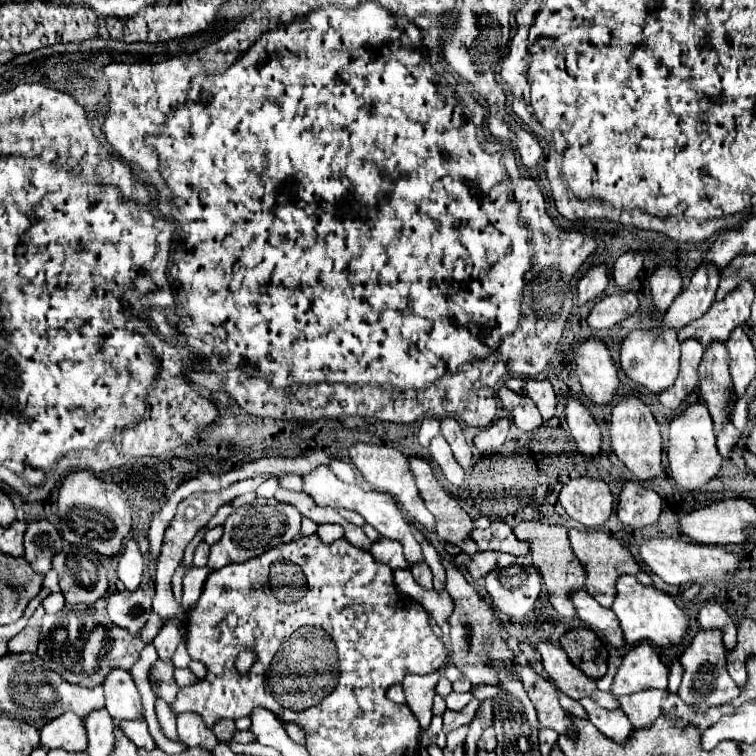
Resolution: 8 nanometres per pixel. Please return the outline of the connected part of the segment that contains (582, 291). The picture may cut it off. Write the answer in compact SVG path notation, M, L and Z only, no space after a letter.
M595 265L577 279L577 299L579 305L585 305L591 299L597 299L609 283L609 273L605 265Z

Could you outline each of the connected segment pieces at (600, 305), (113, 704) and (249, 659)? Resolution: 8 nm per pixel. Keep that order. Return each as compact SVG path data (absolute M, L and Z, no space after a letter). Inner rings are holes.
M625 291L619 295L607 295L595 303L595 307L591 309L587 317L587 323L593 329L607 329L631 317L637 311L637 307L639 307L639 299L633 291Z
M113 669L105 681L105 709L117 721L123 719L137 719L143 717L141 695L127 671Z
M241 651L239 657L237 657L237 661L235 661L235 667L237 667L237 671L247 673L247 671L253 667L253 663L255 663L253 651Z

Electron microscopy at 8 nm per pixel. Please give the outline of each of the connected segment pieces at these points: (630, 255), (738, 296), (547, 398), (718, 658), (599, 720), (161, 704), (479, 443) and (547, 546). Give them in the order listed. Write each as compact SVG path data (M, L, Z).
M627 251L623 253L613 267L613 279L619 287L625 287L643 267L643 255L635 253L635 251Z
M741 283L741 287L725 295L721 303L713 303L709 311L701 315L701 319L695 319L693 323L689 323L689 327L677 331L679 341L697 339L703 347L713 341L727 341L729 333L749 319L753 293L755 283Z
M535 385L535 387L533 387L533 391L531 391L529 395L531 395L531 399L535 401L535 405L539 407L539 411L541 411L543 419L545 419L545 421L549 421L549 419L555 415L555 405L557 405L555 393L547 393L547 391L543 391L543 387L541 387L541 385Z
M701 629L693 637L693 643L681 653L679 661L685 667L685 675L683 675L677 695L687 705L705 709L705 707L713 707L713 705L731 703L739 695L739 687L733 683L733 679L727 673L727 649L721 641L721 631L703 631Z
M583 697L579 703L585 707L589 721L601 733L605 733L609 739L625 741L629 737L629 733L633 731L627 715L621 709L605 709L605 707L597 705L593 699L587 699L587 697Z
M157 699L157 701L155 701L155 711L157 711L157 719L159 719L159 727L161 727L163 735L165 735L167 739L179 741L177 731L175 731L175 715L173 715L171 707L169 707L165 701Z
M501 417L497 419L493 425L489 425L487 429L481 429L481 433L473 439L473 445L481 451L481 453L491 453L501 449L501 445L505 443L509 433L509 419Z
M521 521L521 523L513 525L513 533L519 539L529 543L533 563L535 563L537 571L541 573L543 581L545 581L551 605L557 609L557 613L561 617L573 619L575 609L573 609L573 603L569 601L569 593L575 591L575 589L581 589L585 585L585 571L571 551L571 545L569 545L569 539L567 539L567 527L549 525L549 523L541 523L541 521Z

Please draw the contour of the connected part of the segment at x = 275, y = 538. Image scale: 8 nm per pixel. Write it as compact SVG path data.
M255 499L253 503L239 507L235 513L231 513L223 523L223 527L225 527L223 537L211 547L211 555L207 563L209 571L217 571L229 563L243 563L251 557L269 551L271 547L289 543L299 535L301 513L287 503L279 503L273 499Z

